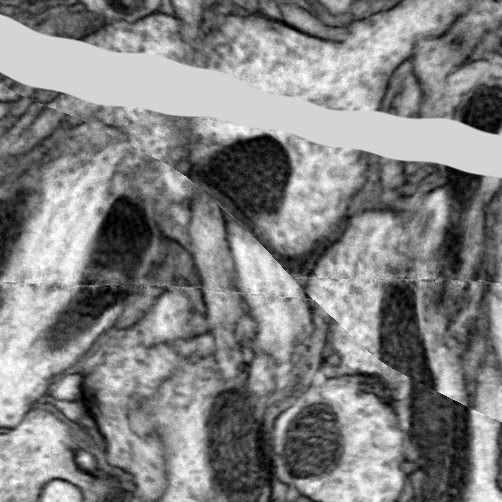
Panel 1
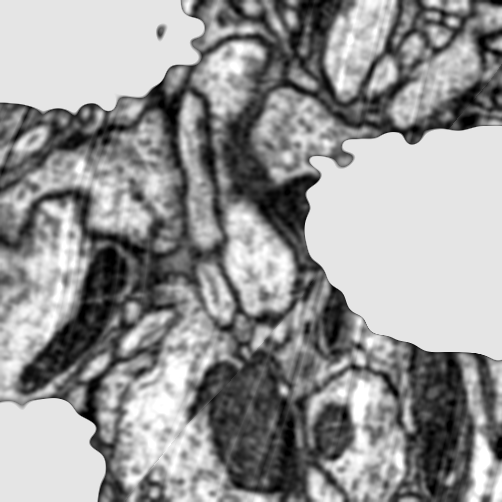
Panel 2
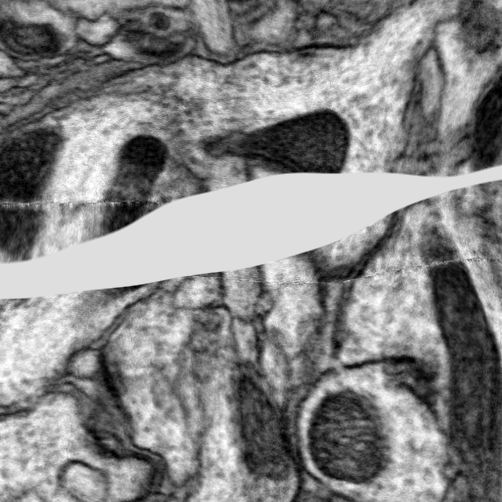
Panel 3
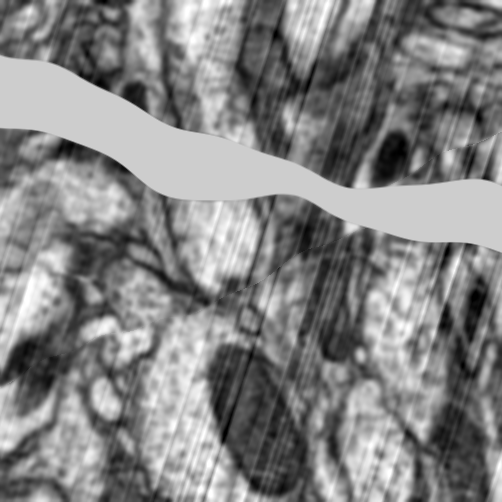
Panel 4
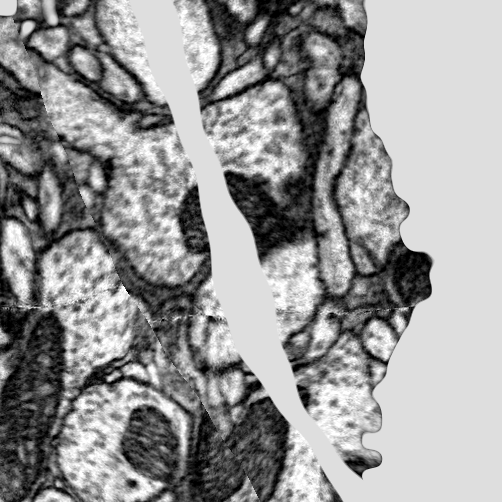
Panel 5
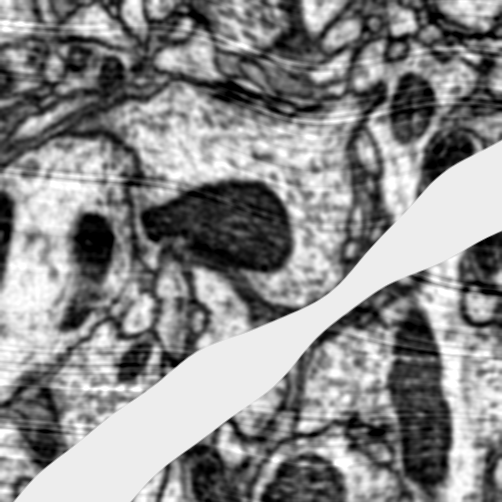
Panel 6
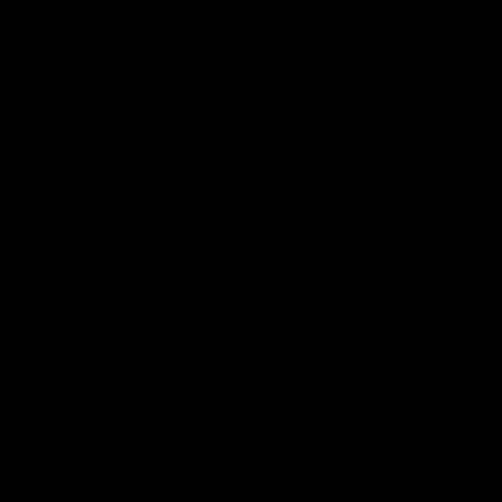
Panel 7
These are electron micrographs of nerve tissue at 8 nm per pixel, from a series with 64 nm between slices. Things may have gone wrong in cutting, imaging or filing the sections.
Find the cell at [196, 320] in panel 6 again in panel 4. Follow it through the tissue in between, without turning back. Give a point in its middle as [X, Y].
[250, 322]

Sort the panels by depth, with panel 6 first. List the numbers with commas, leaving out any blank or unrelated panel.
6, 3, 1, 5, 2, 4

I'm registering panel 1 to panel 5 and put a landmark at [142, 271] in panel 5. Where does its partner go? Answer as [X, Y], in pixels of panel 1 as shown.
[322, 226]

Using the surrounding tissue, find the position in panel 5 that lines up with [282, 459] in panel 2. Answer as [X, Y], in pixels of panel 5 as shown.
[203, 475]

